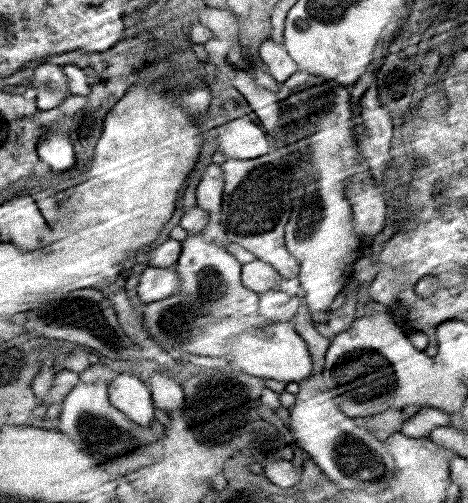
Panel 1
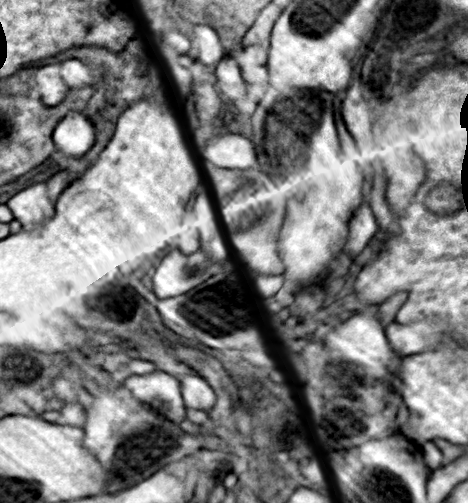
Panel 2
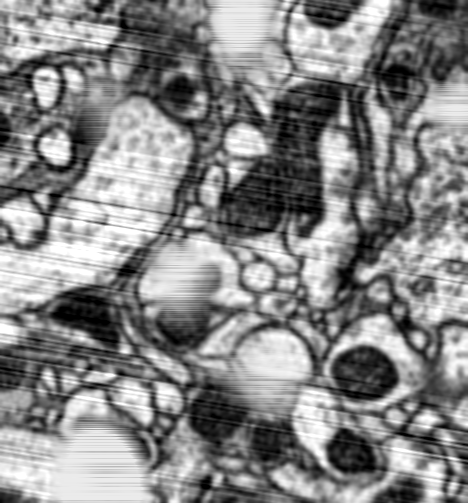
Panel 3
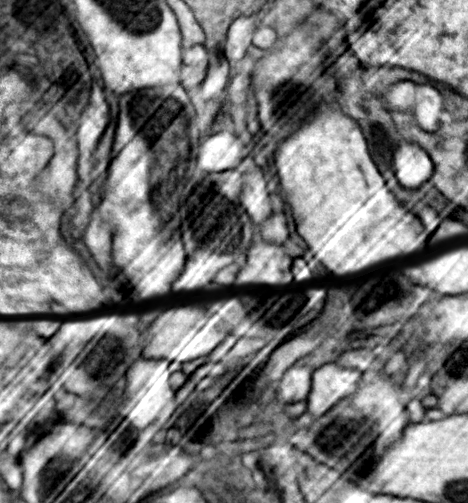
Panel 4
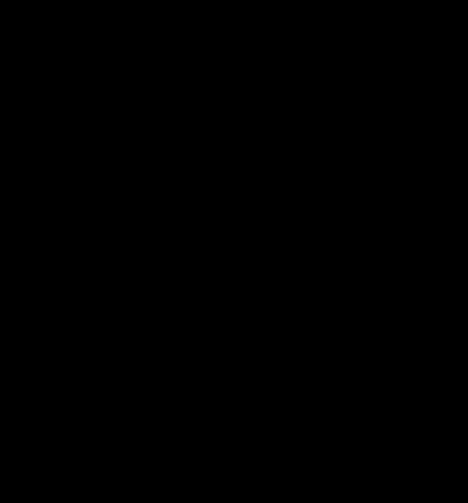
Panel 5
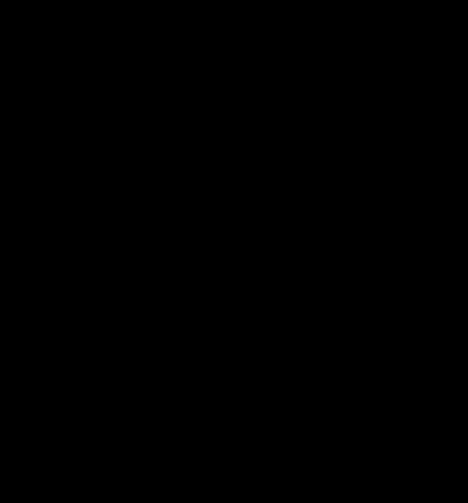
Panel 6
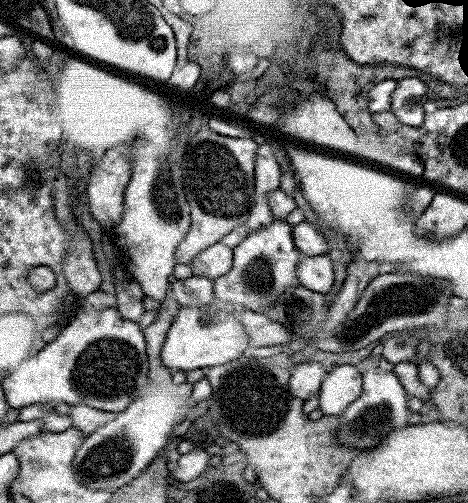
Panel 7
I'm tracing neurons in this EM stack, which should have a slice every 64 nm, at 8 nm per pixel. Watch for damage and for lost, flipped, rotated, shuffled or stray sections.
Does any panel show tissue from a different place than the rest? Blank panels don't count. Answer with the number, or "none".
none

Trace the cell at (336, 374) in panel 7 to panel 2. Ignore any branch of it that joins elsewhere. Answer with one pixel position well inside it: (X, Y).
(160, 394)

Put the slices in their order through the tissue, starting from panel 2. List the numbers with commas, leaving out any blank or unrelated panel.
2, 4, 3, 1, 7

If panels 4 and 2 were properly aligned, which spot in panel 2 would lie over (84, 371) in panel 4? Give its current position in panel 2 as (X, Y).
(366, 391)

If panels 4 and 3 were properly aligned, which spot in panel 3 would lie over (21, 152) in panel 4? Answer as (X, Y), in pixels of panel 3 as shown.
(447, 141)

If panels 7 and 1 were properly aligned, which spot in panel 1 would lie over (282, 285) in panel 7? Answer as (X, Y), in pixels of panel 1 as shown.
(189, 295)

